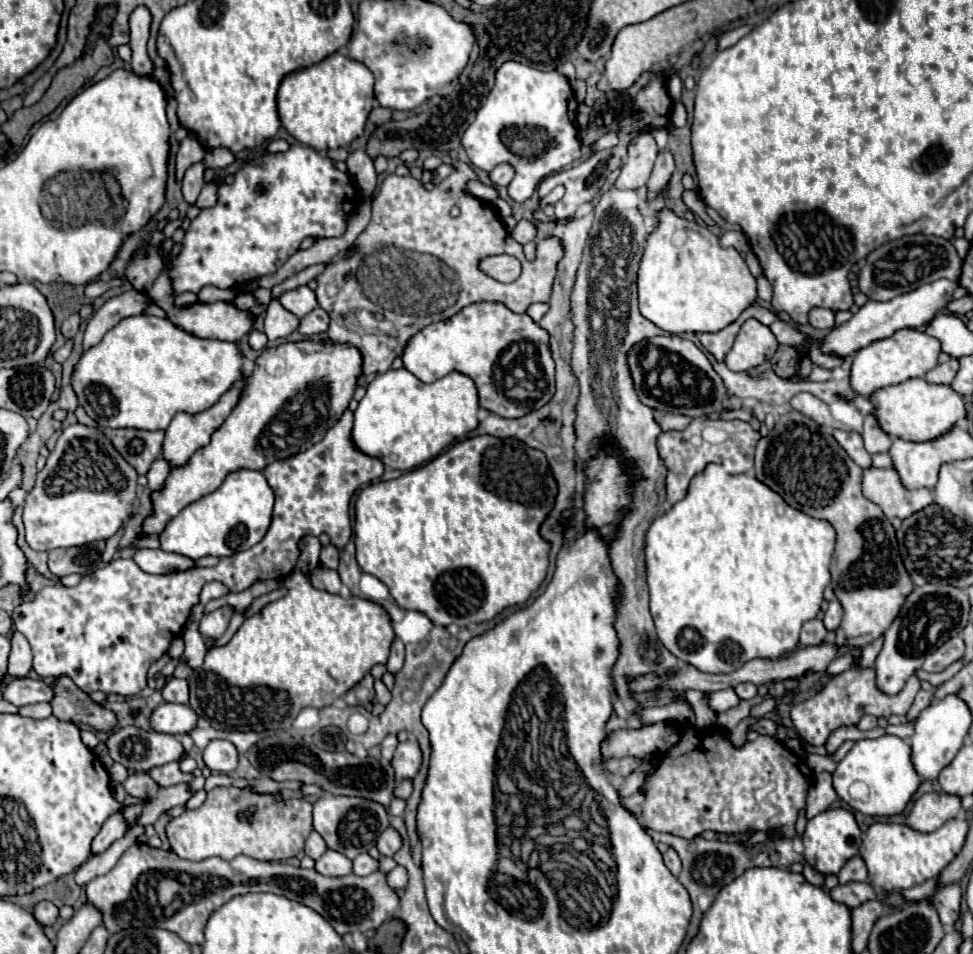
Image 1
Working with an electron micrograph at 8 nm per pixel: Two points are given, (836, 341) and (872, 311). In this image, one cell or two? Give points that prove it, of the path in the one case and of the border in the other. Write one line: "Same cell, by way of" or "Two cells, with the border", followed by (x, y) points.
Same cell, by way of (854, 329)

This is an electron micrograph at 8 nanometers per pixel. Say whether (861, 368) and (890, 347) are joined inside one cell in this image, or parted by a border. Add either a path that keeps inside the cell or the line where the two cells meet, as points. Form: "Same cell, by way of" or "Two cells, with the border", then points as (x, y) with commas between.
Same cell, by way of (871, 355)

